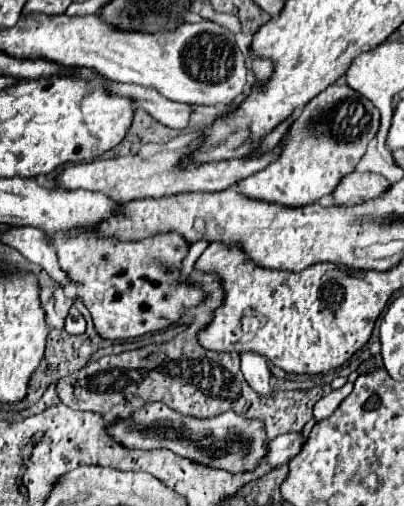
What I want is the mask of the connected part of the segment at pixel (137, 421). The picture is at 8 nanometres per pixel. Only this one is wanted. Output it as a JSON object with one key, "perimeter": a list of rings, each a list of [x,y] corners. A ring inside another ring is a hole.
{"perimeter":[[[147,402],[143,408],[133,412],[129,418],[117,418],[107,426],[107,434],[113,442],[125,448],[155,450],[165,448],[177,456],[189,458],[191,462],[225,470],[231,474],[251,472],[267,458],[267,434],[261,420],[249,420],[235,412],[223,412],[213,418],[193,418],[171,410],[161,402]]]}

